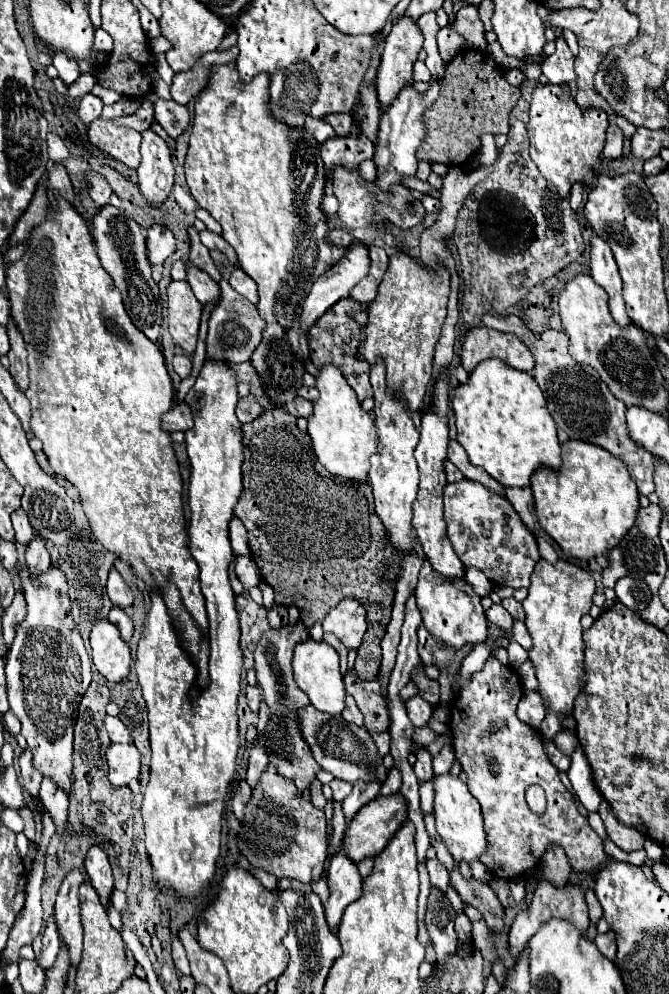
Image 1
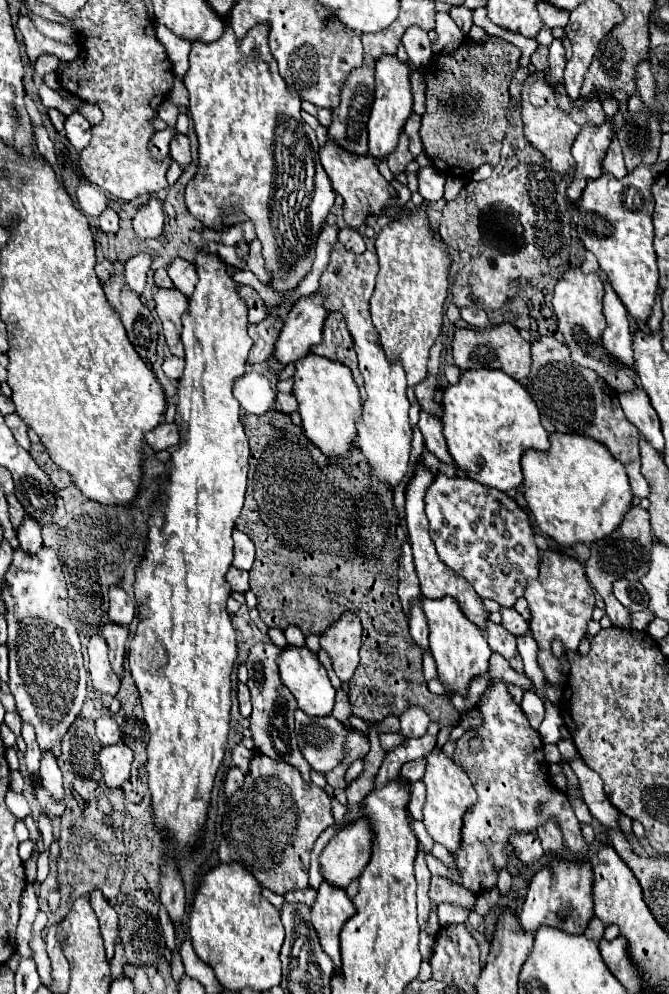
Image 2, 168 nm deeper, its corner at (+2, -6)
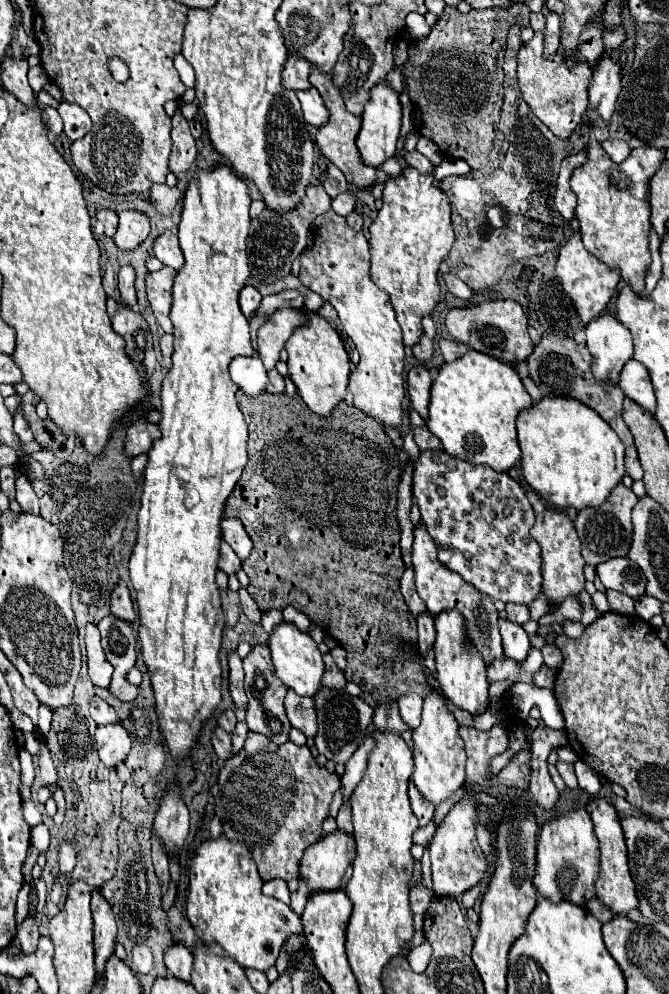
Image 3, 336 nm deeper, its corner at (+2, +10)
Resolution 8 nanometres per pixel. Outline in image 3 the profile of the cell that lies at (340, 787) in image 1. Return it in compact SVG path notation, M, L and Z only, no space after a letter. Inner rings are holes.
M322 686L318 694L314 694L314 706L318 714L318 732L314 736L318 752L338 764L344 764L356 752L358 744L366 740L366 732L374 716L372 706L368 706L360 696L350 696L344 690L326 686Z

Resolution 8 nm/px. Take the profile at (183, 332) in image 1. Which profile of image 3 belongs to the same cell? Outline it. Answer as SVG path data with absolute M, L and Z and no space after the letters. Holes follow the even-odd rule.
M162 266L158 272L150 272L146 276L146 298L156 316L156 322L164 332L172 332L172 322L168 318L168 312L172 304L170 288L172 288L174 276L176 276L176 270L168 266Z

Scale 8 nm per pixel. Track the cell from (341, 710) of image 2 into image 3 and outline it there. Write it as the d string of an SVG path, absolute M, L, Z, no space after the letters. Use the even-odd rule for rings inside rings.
M330 654L324 656L324 676L322 676L322 686L330 686L330 688L344 688L346 678L342 674L342 670L336 666L336 662L332 660Z

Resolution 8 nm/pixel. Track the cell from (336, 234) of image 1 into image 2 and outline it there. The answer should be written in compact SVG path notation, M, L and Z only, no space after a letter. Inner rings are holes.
M342 228L342 230L338 232L338 240L340 240L348 250L352 250L354 254L362 254L362 252L366 250L364 238L362 238L356 230L352 230L352 228Z

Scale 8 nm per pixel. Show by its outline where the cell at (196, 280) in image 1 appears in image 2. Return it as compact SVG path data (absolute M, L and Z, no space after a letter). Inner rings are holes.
M174 260L168 268L168 274L170 274L174 286L182 294L186 294L186 296L194 294L194 284L198 282L198 274L194 272L194 264L190 264L186 260Z

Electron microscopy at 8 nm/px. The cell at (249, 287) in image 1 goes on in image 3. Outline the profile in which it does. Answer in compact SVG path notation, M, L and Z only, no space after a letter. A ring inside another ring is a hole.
M244 286L242 292L240 292L240 296L238 296L242 314L244 314L246 318L252 318L254 312L258 310L258 306L260 306L260 300L262 300L262 294L260 294L254 286Z

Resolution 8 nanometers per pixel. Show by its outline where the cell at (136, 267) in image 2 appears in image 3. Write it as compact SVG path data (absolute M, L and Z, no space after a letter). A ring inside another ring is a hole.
M122 266L118 274L118 292L120 292L120 302L128 308L136 304L136 290L134 290L134 270L132 266Z

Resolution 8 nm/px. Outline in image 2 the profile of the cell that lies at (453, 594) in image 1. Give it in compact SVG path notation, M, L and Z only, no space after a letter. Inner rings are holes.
M422 596L420 604L430 628L430 652L436 660L440 682L448 686L452 692L466 694L470 678L488 670L488 660L492 650L486 644L482 630L464 616L464 612L458 608L458 602L452 596L444 596L438 600Z

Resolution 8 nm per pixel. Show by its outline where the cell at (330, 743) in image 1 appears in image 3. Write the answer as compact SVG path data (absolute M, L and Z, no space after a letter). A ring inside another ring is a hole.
M288 690L286 700L284 700L286 716L290 724L306 734L306 738L312 738L316 734L316 710L314 710L314 700L312 698L302 698L296 692Z

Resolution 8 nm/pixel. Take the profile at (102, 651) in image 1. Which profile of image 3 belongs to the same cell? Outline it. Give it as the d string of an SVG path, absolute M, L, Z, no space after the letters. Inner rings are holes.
M86 624L86 654L88 654L88 676L98 688L108 688L112 668L106 662L104 650L100 646L100 632L96 624Z

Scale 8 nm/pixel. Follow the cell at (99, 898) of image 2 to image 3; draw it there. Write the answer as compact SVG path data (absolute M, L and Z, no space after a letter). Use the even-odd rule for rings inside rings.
M98 890L92 892L92 920L94 920L94 964L96 978L104 974L104 964L114 952L116 922L110 904L100 896Z

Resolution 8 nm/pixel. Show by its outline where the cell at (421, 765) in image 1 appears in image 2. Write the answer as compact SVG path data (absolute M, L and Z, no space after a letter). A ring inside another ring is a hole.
M422 780L412 784L412 794L410 794L410 814L414 816L414 820L422 820L422 804L426 800L426 786L422 784Z

